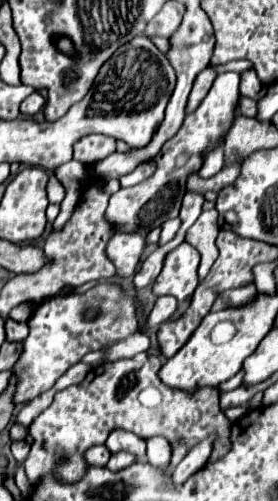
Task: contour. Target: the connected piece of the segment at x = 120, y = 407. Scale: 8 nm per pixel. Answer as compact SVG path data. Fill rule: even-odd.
M144 353L144 357L130 357L108 363L94 369L94 375L88 375L79 385L72 385L60 391L54 397L54 403L30 425L32 449L28 459L24 461L26 475L34 485L46 471L64 471L62 479L80 479L86 469L84 451L92 445L102 445L112 429L126 429L136 433L142 439L150 439L154 435L166 437L172 447L172 467L176 467L186 453L204 441L210 435L216 435L214 449L210 453L208 463L224 457L230 451L230 421L224 417L218 403L218 389L204 387L194 395L186 395L184 391L174 391L166 387L158 379L158 369L162 361L156 355ZM144 387L156 387L162 391L164 399L160 407L148 409L138 401L138 393ZM60 459L76 459L76 471L72 471L72 463L64 467L56 467Z

